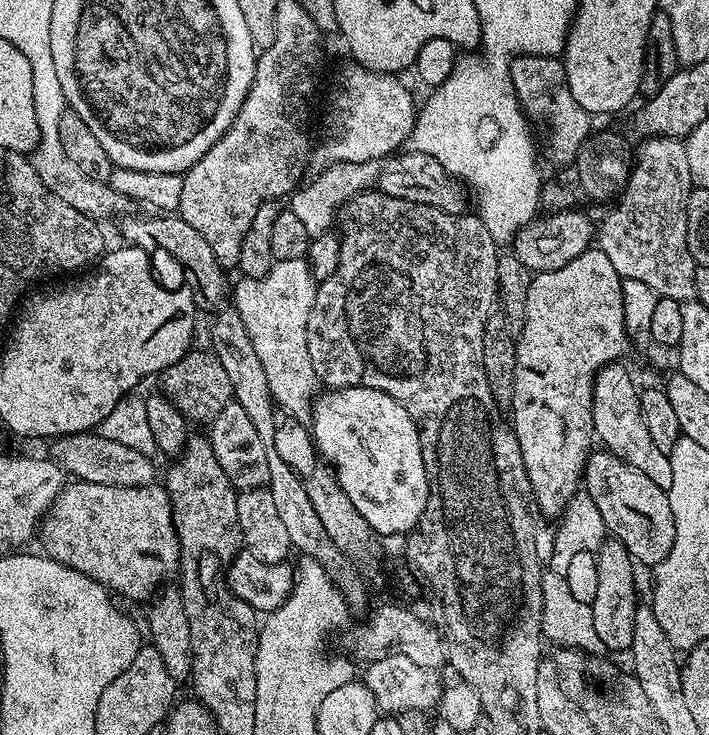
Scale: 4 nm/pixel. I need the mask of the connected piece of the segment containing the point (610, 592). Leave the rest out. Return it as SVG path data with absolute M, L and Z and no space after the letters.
M608 538L597 549L598 562L598 594L594 594L592 603L592 617L594 630L598 638L602 638L605 649L610 653L627 653L632 647L634 638L634 614L638 607L636 601L636 572L634 561L630 553L614 538Z

